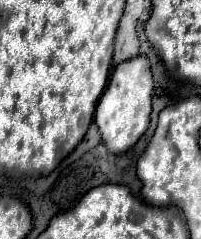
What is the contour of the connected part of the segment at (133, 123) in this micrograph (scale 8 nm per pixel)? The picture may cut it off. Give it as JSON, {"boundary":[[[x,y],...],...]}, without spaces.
{"boundary":[[[135,57],[115,67],[109,85],[101,95],[95,111],[95,123],[99,127],[101,139],[111,153],[125,153],[147,131],[151,97],[153,97],[153,77],[151,77],[151,65],[147,57]]]}

